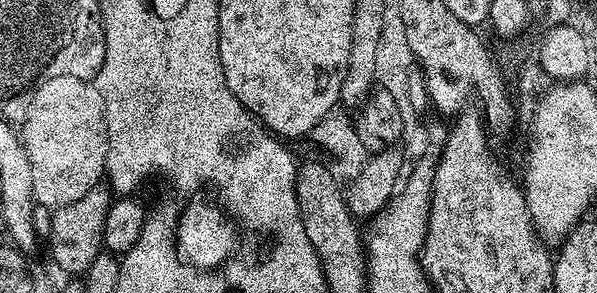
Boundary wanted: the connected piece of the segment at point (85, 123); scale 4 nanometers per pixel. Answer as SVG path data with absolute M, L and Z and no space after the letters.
M55 73L57 75L42 81L32 90L30 94L30 101L27 105L25 105L25 110L20 122L19 126L19 136L23 147L26 151L26 155L28 155L28 163L33 170L32 175L32 191L33 191L33 204L34 206L47 207L46 209L54 209L56 207L67 207L68 205L75 205L81 201L86 200L88 198L87 190L90 189L91 186L95 183L95 178L99 175L99 167L103 167L106 163L109 163L109 158L107 156L108 153L108 141L106 137L106 129L103 123L103 113L104 107L102 105L101 96L99 96L99 91L95 88L92 82L83 81L79 77L75 77L73 75L59 75L63 73Z

